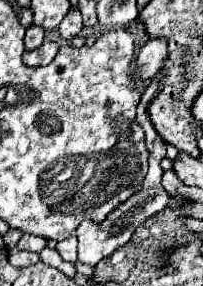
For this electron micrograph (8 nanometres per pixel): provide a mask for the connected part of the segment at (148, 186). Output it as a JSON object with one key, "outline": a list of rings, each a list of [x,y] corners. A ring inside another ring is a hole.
{"outline":[[[157,74],[157,76],[151,78],[151,82],[149,82],[149,86],[145,88],[145,92],[141,94],[139,106],[137,106],[137,122],[139,122],[139,124],[143,126],[143,130],[145,130],[145,142],[147,142],[147,148],[149,148],[149,154],[151,154],[151,156],[149,156],[149,172],[147,172],[147,176],[145,176],[145,180],[143,180],[143,188],[141,188],[137,194],[133,194],[127,202],[123,202],[115,212],[111,212],[109,218],[107,218],[103,224],[95,224],[93,220],[83,220],[83,222],[79,224],[79,228],[77,228],[77,238],[79,238],[79,260],[85,262],[85,264],[95,266],[99,260],[111,256],[117,248],[121,248],[123,244],[129,242],[129,238],[133,236],[133,232],[135,232],[135,228],[137,228],[139,224],[143,224],[147,218],[151,218],[151,214],[157,214],[159,210],[167,208],[167,192],[165,192],[163,186],[161,186],[161,174],[163,174],[163,170],[161,170],[161,166],[159,166],[159,162],[165,158],[167,148],[165,148],[163,138],[159,138],[159,134],[155,134],[155,128],[151,126],[151,118],[147,118],[147,106],[151,104],[151,98],[155,98],[155,94],[159,94],[159,90],[163,90],[161,74]]]}

